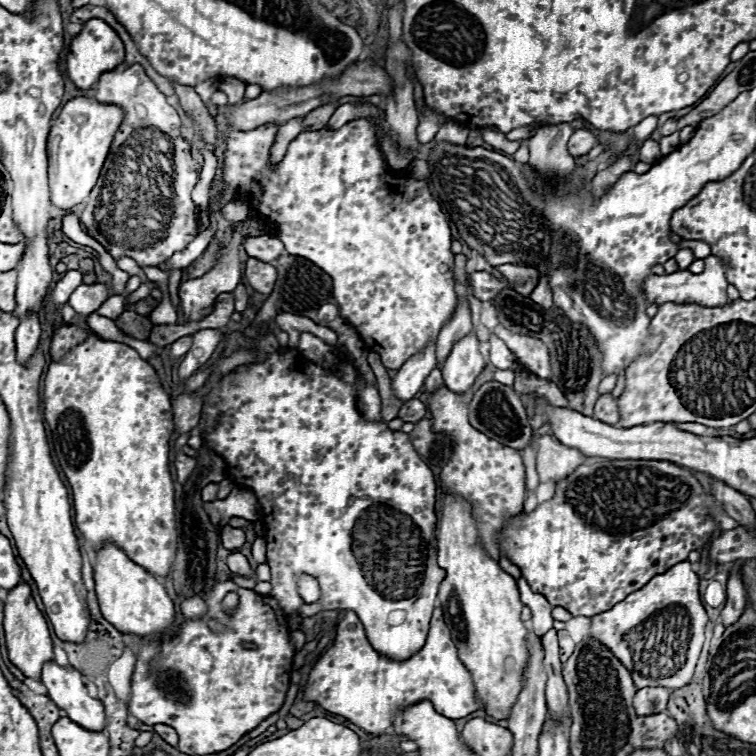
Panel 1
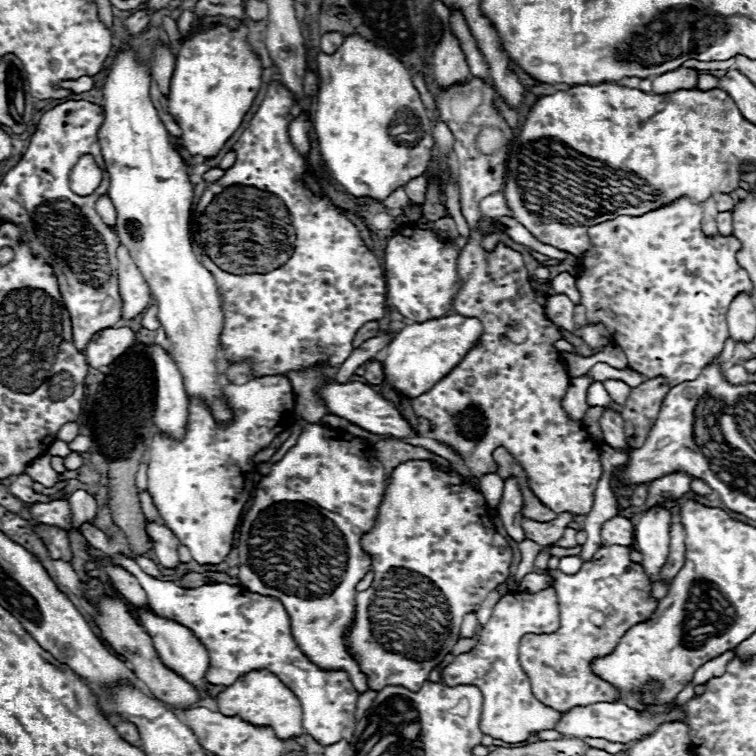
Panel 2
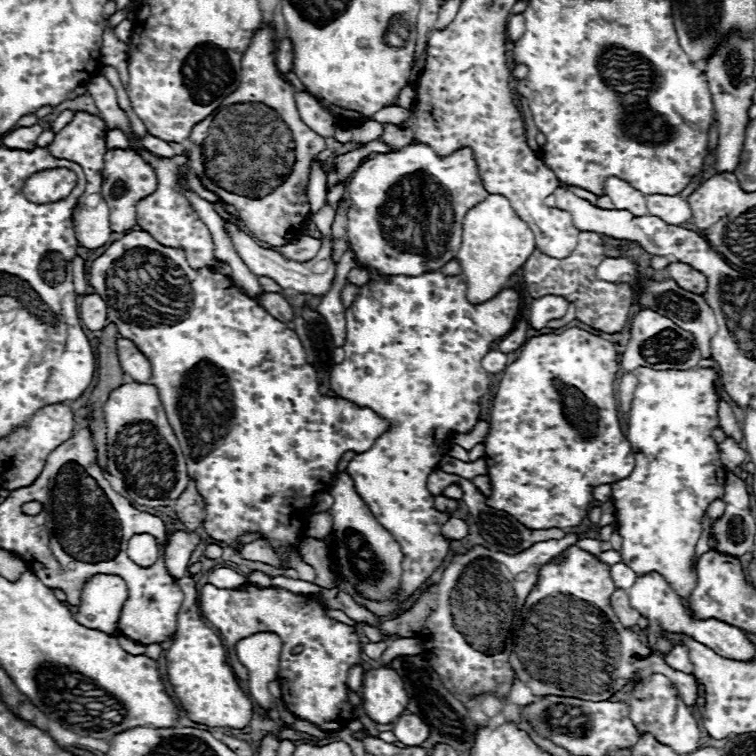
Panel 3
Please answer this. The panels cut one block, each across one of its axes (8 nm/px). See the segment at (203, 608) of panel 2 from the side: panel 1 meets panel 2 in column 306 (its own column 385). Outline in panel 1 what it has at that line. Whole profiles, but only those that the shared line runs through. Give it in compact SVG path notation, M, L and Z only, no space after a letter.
M440 608L434 610L424 648L404 662L380 656L370 646L358 616L348 612L338 622L334 646L312 668L304 688L304 698L318 702L324 710L340 714L364 732L378 736L390 732L394 722L390 714L398 714L422 700L430 700L440 714L452 720L464 718L480 708L480 702L476 702L474 696L472 678L456 656L456 646L450 638L448 626L444 624Z

